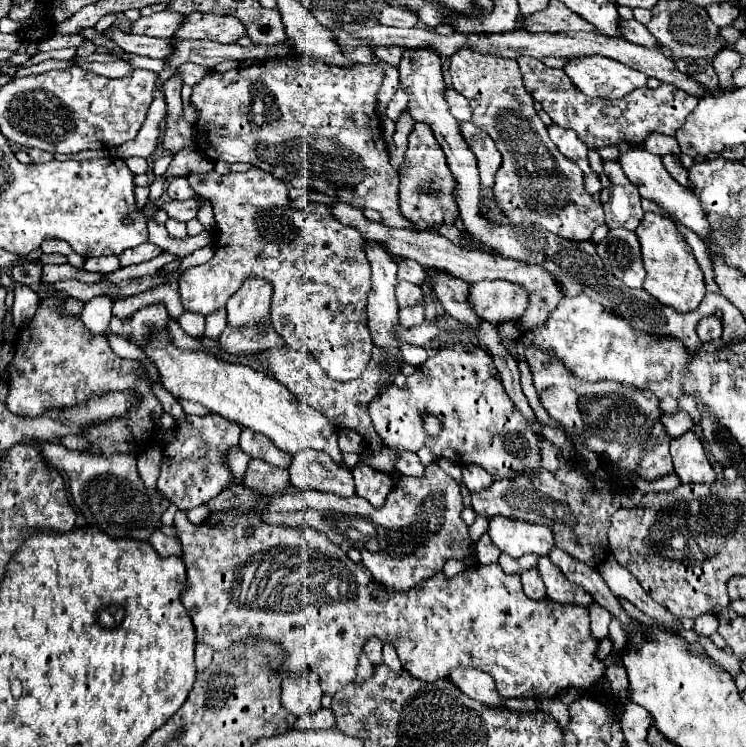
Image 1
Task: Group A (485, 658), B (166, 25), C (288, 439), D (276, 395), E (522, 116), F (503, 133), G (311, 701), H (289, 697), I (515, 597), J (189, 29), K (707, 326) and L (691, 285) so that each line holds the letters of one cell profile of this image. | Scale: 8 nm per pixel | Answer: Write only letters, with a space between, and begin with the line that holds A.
A I
B
C D
E F
G H
J
K
L

